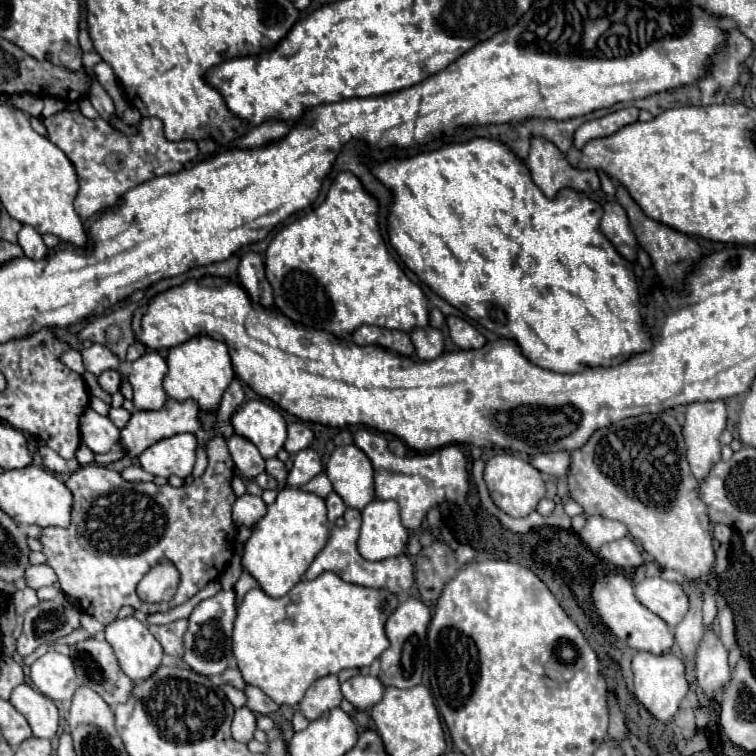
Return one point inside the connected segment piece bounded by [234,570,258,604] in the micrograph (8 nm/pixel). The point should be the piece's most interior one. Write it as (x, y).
(245, 582)

